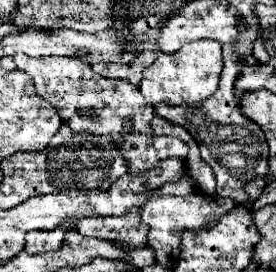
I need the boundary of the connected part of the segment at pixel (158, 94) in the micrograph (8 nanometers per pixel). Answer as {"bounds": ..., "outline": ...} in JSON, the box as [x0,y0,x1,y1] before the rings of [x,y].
{"bounds":[140,39,222,105],"outline":[[[211,39],[192,41],[192,43],[186,43],[176,53],[160,53],[156,61],[144,69],[140,93],[144,95],[148,105],[158,105],[162,101],[170,105],[200,103],[218,89],[220,71],[222,71],[220,43]]]}

